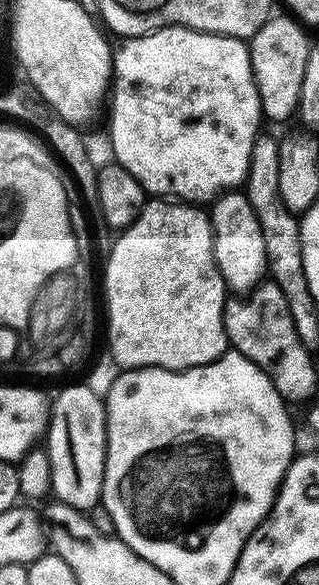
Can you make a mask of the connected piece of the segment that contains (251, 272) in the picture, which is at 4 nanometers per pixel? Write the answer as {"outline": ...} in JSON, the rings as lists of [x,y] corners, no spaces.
{"outline":[[[226,192],[211,206],[213,251],[219,272],[230,291],[254,289],[266,277],[269,261],[263,248],[263,232],[248,198],[241,192]]]}

